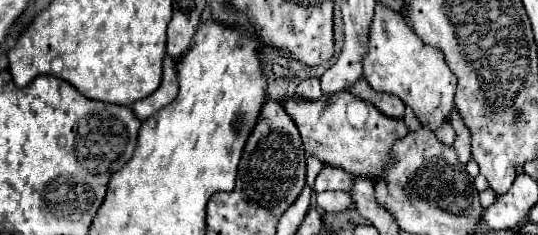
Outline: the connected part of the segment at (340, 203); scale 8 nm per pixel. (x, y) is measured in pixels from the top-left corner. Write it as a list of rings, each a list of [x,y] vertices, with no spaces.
[[[319,192],[315,194],[315,202],[325,212],[343,212],[353,206],[349,192]]]

